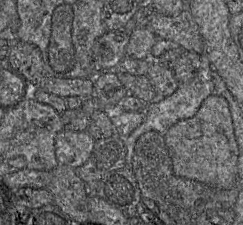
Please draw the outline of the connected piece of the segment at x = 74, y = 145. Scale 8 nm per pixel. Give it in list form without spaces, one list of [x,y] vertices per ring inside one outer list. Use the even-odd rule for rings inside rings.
[[[61,130],[55,139],[55,154],[58,164],[71,168],[83,165],[89,158],[94,139],[85,131]]]

